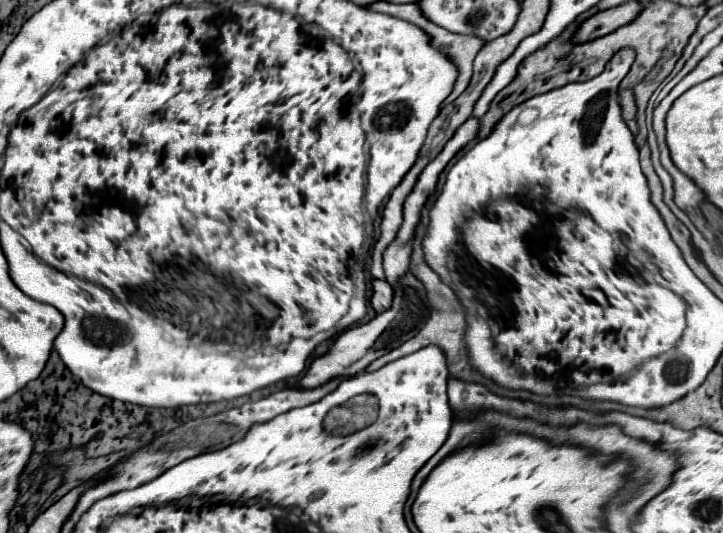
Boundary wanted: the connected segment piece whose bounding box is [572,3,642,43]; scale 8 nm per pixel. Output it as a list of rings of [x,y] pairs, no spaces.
[[[626,3],[608,11],[600,11],[596,15],[592,15],[590,19],[586,19],[572,35],[572,43],[584,43],[590,39],[598,39],[602,35],[612,33],[614,29],[622,27],[624,23],[630,23],[642,7],[638,7],[638,3]]]

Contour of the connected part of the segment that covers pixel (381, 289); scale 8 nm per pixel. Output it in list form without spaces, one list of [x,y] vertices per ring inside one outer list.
[[[374,281],[372,287],[374,287],[374,295],[372,295],[372,301],[370,301],[372,309],[374,309],[376,313],[382,313],[382,311],[390,309],[392,293],[394,293],[392,287],[390,287],[386,281]]]

